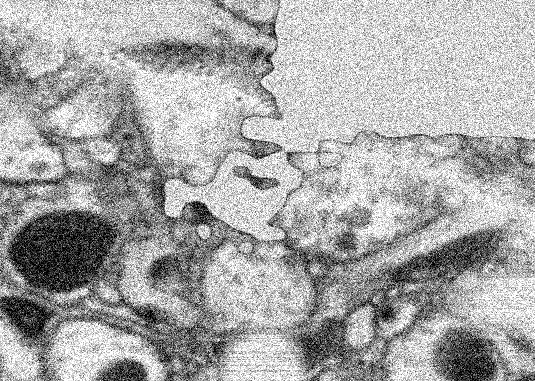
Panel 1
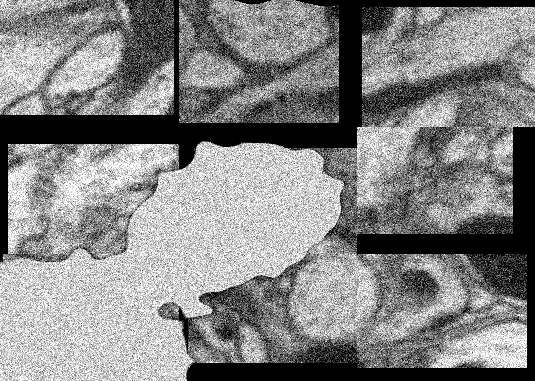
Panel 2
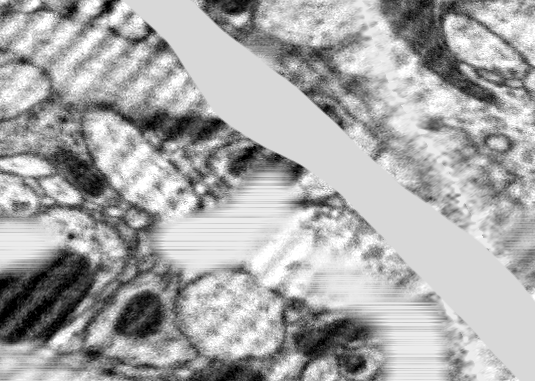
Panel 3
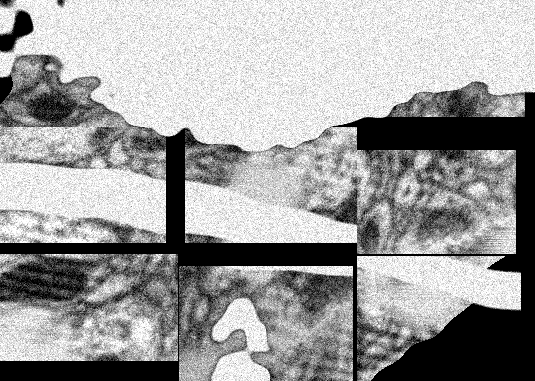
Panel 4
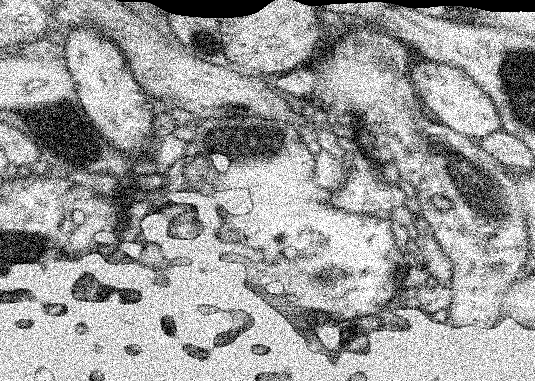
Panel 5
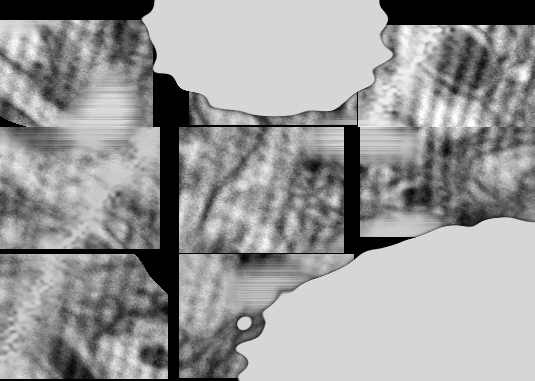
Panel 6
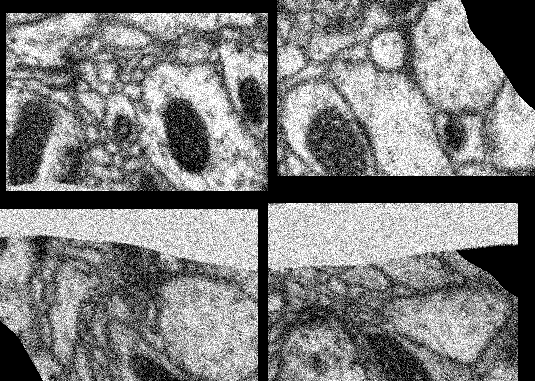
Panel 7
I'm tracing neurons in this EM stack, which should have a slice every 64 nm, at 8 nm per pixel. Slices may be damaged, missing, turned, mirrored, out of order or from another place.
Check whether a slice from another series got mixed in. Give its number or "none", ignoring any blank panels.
none

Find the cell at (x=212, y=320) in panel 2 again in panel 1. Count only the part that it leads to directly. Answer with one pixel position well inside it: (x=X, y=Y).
(x=393, y=317)

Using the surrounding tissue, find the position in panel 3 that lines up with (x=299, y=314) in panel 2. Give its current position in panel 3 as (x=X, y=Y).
(x=273, y=338)

